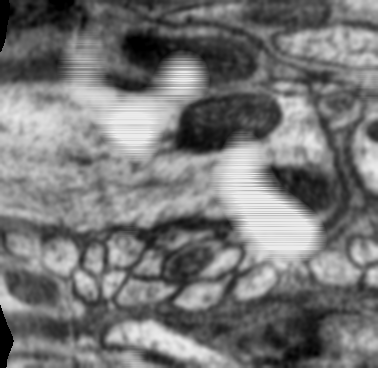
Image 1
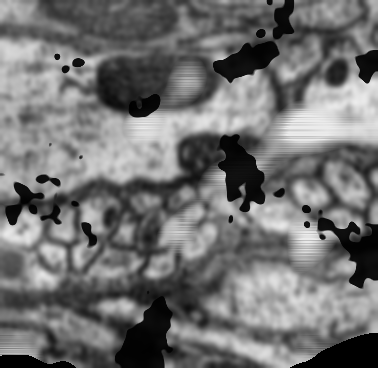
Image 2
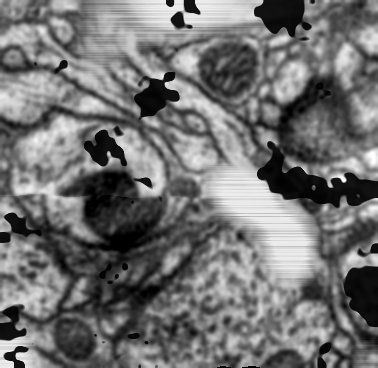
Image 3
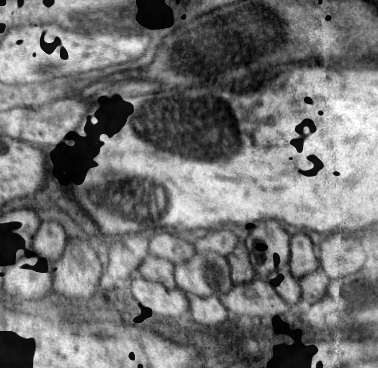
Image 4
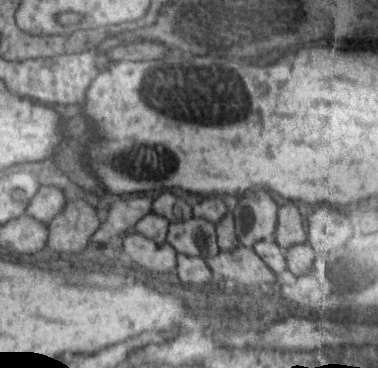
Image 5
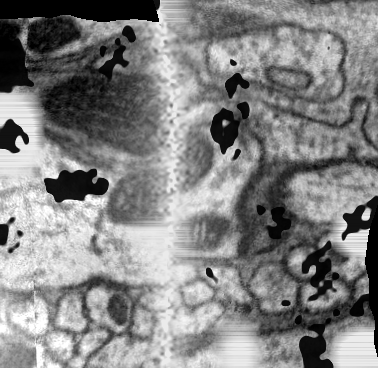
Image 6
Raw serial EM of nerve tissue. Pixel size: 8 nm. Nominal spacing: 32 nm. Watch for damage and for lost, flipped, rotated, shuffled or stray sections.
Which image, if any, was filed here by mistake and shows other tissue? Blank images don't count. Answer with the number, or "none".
3

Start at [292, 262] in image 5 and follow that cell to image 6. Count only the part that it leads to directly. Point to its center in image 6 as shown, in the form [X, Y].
[62, 344]

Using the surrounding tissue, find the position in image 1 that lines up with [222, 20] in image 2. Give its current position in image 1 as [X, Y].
[285, 68]

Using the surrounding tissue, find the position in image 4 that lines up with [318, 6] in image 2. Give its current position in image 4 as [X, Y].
[10, 88]

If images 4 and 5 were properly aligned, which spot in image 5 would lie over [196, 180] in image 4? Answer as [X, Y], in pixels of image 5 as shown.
[201, 145]

